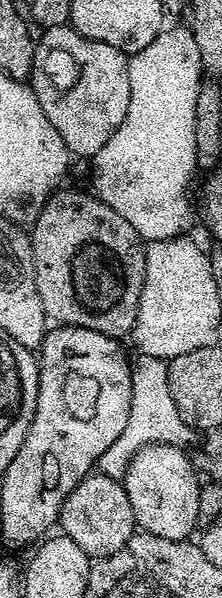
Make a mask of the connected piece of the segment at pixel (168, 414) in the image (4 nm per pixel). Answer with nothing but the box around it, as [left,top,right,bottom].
[96,356,195,478]

